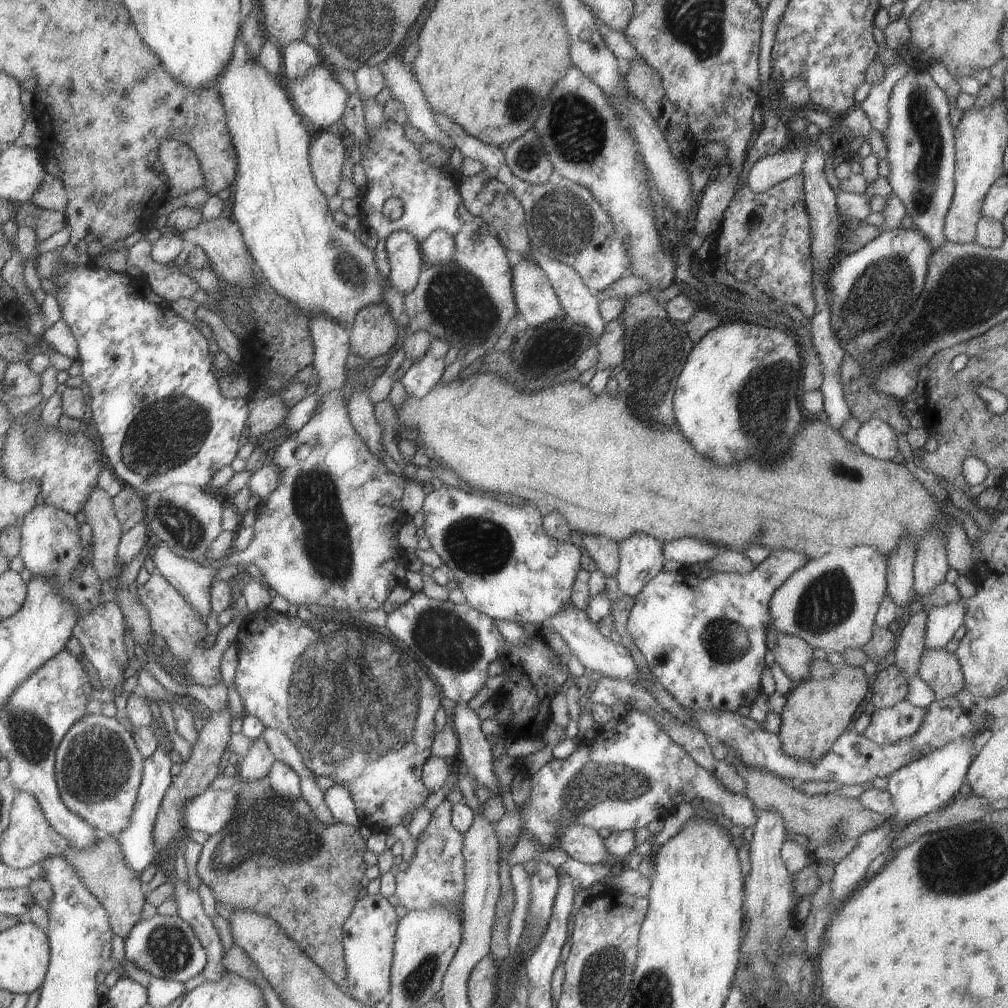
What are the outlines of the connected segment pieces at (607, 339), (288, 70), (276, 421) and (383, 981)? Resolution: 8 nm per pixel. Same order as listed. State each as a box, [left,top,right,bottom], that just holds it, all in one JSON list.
[[595,318,625,370],[282,40,325,80],[248,395,290,436],[342,895,399,1007]]

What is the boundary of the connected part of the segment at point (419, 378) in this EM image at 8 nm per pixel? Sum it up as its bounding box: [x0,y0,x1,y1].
[401,336,450,400]

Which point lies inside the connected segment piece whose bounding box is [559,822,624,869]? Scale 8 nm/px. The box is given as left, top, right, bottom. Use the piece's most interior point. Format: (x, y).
(582, 843)

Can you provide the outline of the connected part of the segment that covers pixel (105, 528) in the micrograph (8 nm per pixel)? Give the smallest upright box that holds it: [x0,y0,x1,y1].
[83,486,123,582]

